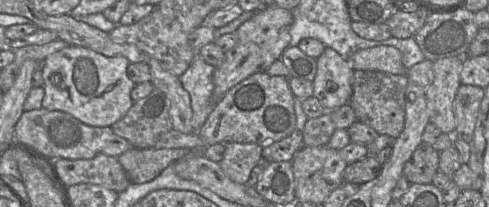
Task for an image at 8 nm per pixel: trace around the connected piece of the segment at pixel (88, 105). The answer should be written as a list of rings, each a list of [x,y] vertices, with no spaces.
[[[69,45],[48,56],[41,63],[44,97],[42,107],[50,111],[70,114],[82,123],[93,127],[111,127],[131,108],[131,91],[135,84],[127,76],[128,59],[123,56],[106,57],[88,48]]]

